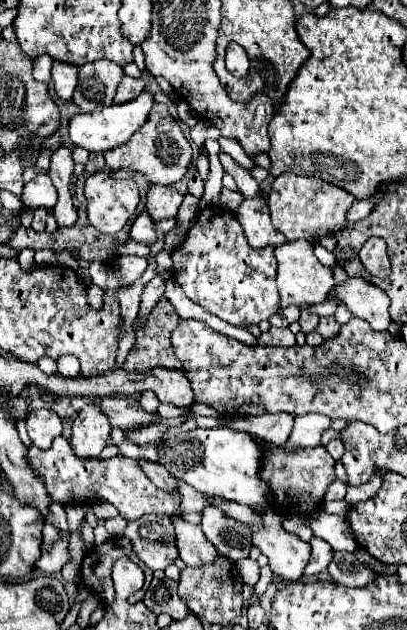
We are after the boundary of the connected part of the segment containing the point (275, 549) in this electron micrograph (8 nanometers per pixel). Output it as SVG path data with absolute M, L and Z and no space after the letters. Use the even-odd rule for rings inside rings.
M213 499L213 505L217 505L219 509L223 509L233 519L251 525L251 529L253 529L253 543L269 559L269 567L271 567L271 571L275 575L279 575L285 581L299 581L303 577L303 569L309 563L311 547L309 547L309 543L301 541L297 535L293 535L293 533L289 533L289 531L283 529L279 513L275 513L273 509L269 509L265 515L259 515L259 513L255 513L247 505L239 505L239 503L233 503L233 501L223 501L223 499Z

